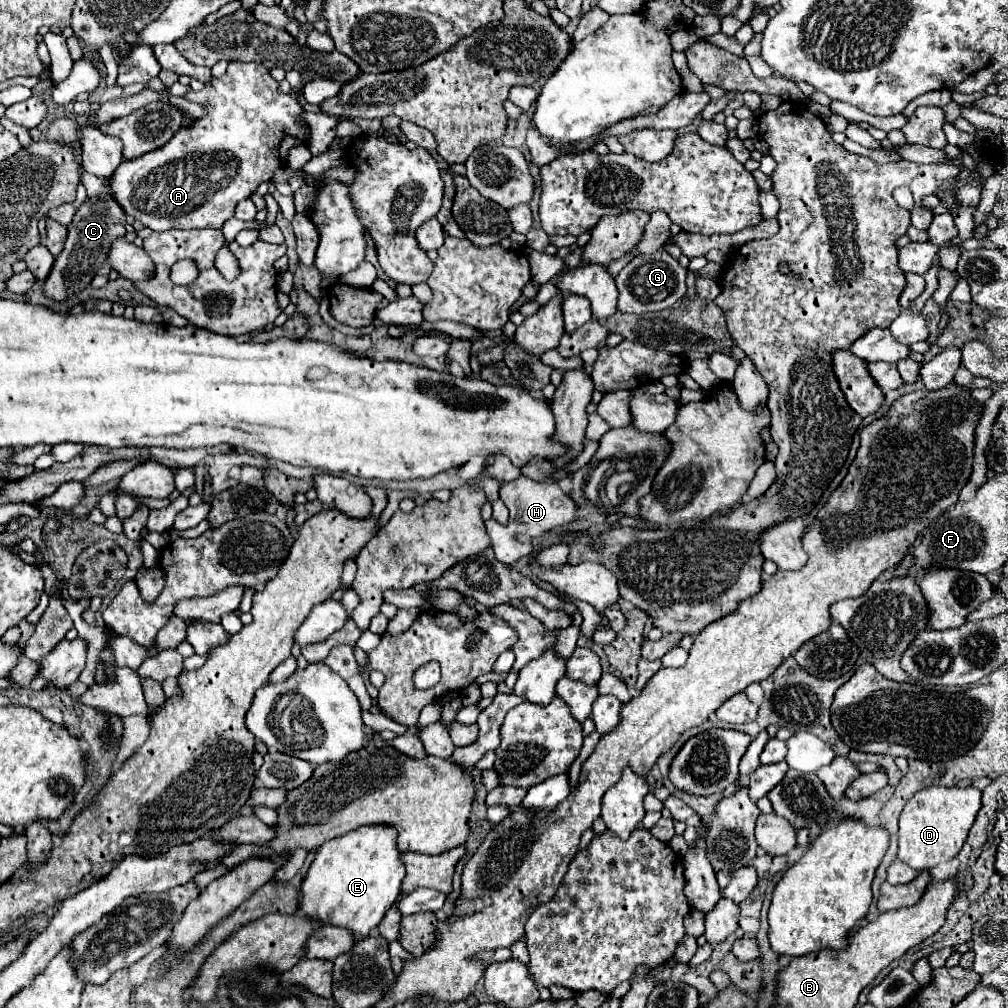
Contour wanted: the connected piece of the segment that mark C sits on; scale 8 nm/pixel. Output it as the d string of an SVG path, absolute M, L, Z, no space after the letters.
M83 176L81 184L87 188L87 200L75 212L69 228L69 236L65 242L65 250L55 258L53 270L45 280L45 294L57 302L65 302L69 296L79 294L85 286L91 284L97 270L109 256L109 248L117 238L125 236L125 210L113 198L109 178Z

